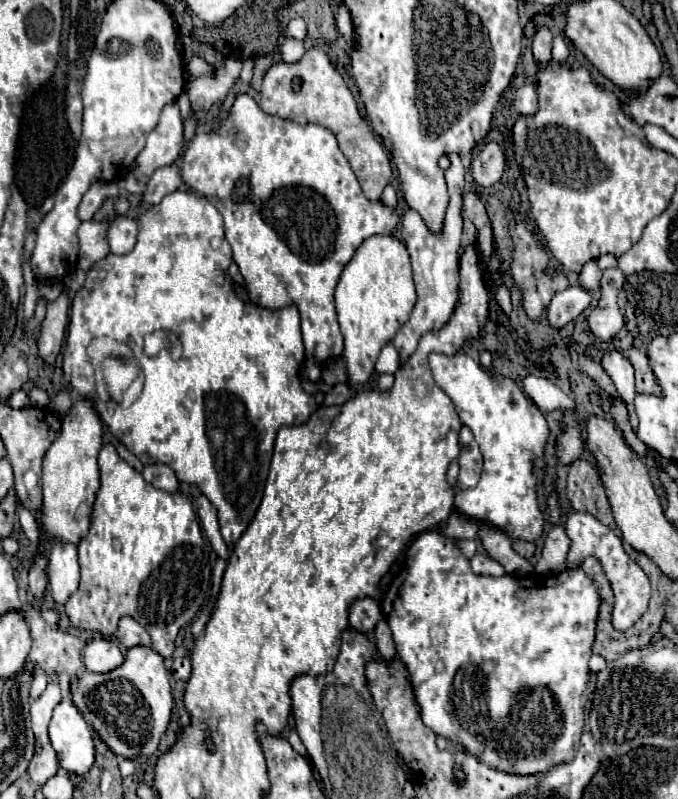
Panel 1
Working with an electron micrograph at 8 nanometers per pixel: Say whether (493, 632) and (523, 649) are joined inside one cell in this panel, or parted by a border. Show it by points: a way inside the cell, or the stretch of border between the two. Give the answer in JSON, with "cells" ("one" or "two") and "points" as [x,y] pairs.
{"cells":"one","points":[[521,641]]}

